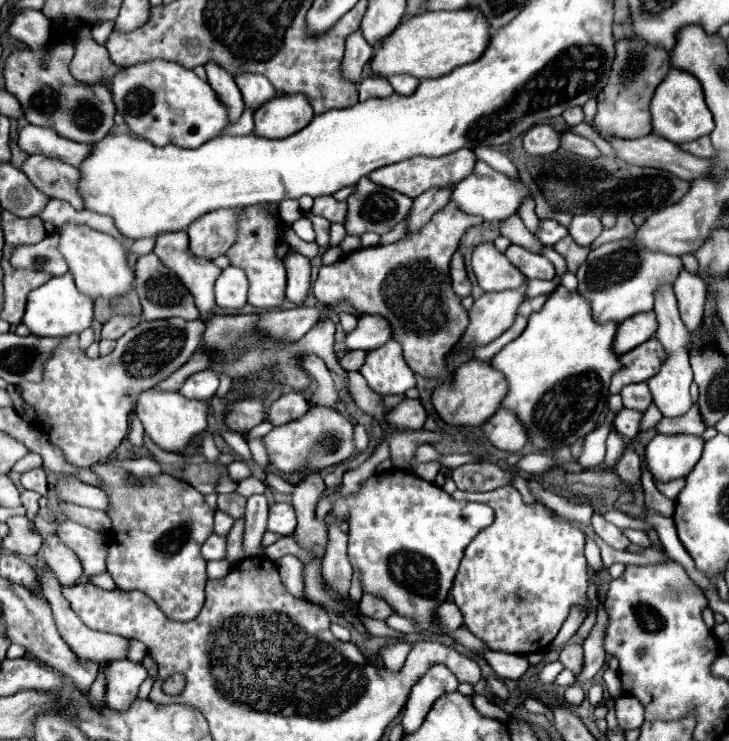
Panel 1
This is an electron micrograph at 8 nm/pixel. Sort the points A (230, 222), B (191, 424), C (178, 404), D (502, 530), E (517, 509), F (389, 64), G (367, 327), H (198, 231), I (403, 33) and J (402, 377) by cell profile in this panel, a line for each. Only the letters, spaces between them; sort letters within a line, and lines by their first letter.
A H
B C
D E
F I
G
J

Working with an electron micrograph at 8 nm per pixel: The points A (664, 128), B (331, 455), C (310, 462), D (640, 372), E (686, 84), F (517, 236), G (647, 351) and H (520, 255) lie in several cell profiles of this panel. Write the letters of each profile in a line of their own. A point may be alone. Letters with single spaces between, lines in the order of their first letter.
A E
B C
D G
F
H

